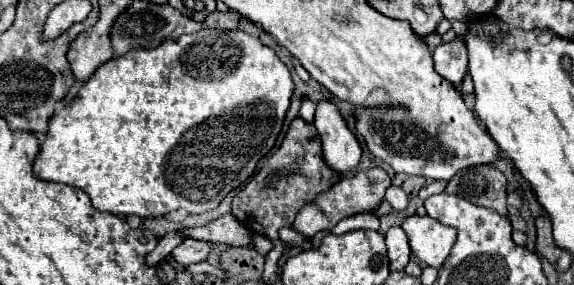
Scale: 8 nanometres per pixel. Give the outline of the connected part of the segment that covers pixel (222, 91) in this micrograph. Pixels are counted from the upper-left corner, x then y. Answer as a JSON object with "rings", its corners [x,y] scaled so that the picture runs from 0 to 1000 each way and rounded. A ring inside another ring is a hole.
{"rings":[[[354,95],[343,116],[315,123],[312,137],[291,137],[270,172],[235,172],[218,186],[214,200],[197,200],[193,214],[179,221],[155,284],[145,291],[134,340],[120,354],[113,375],[99,382],[99,396],[85,425],[82,488],[71,509],[71,537],[61,558],[61,621],[71,635],[103,635],[127,656],[145,663],[162,726],[197,747],[197,754],[239,754],[239,761],[284,761],[294,740],[322,733],[326,747],[357,747],[371,740],[395,677],[423,649],[444,600],[451,558],[465,544],[465,530],[479,509],[483,474],[490,460],[497,389],[503,382],[503,347],[510,326],[507,256],[479,193],[476,172],[458,158],[451,137],[423,116],[423,109],[382,109]]]}

